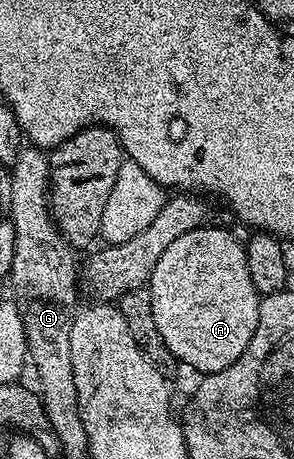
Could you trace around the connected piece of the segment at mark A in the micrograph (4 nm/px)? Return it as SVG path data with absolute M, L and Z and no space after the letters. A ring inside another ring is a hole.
M211 227L194 228L189 230L189 234L181 234L181 238L173 241L165 249L165 254L161 254L157 266L153 266L149 281L157 334L161 334L165 346L169 346L180 365L188 364L196 368L199 374L225 370L225 366L233 366L233 362L241 358L245 346L249 346L249 338L253 338L253 330L257 330L261 299L249 276L244 241L239 241L233 233L223 228Z

